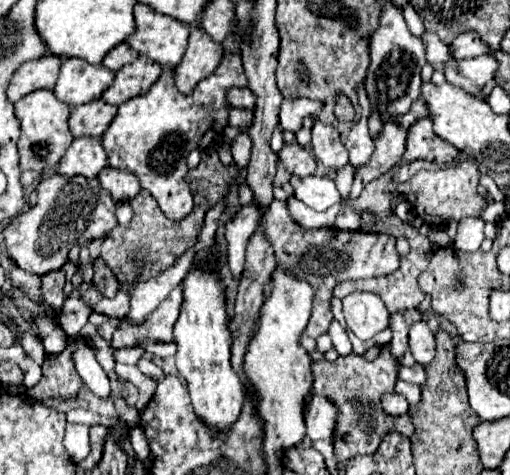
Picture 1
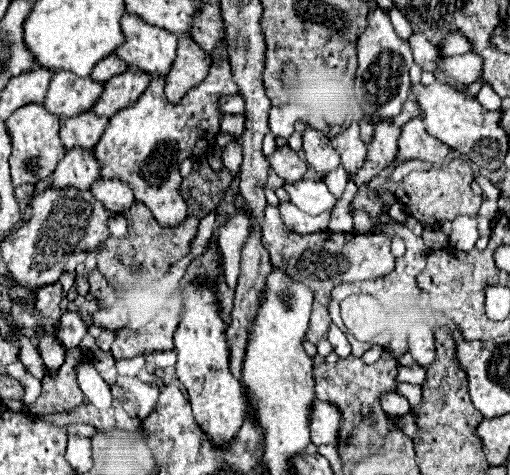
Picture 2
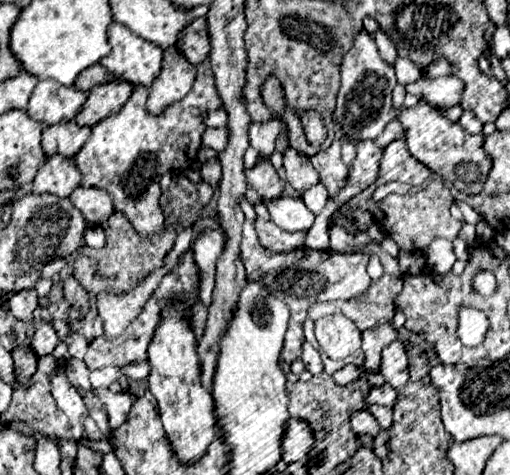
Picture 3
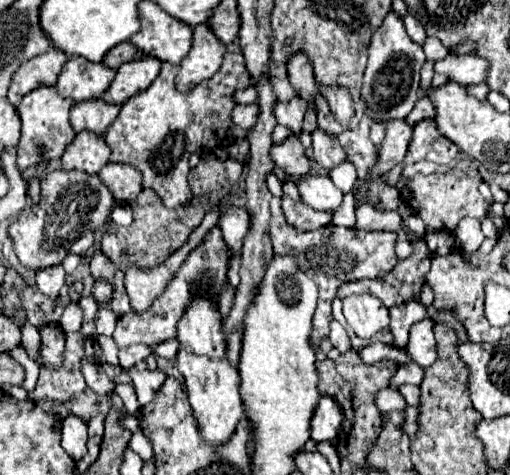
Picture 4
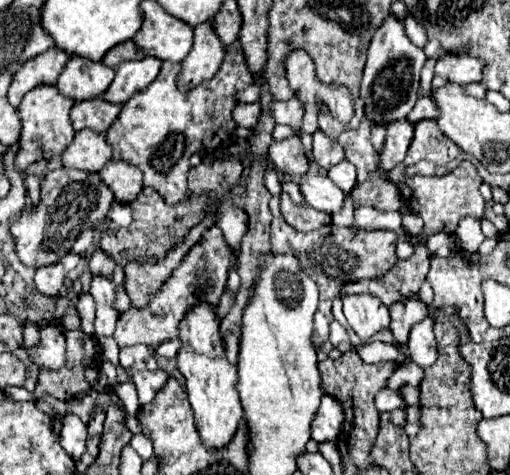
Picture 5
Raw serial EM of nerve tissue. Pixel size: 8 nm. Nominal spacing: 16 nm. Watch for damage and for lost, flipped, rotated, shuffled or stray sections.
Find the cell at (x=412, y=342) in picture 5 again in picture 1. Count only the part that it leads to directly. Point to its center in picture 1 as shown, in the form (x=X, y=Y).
(x=422, y=342)

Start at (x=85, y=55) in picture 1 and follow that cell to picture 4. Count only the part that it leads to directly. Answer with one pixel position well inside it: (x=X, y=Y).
(x=96, y=9)

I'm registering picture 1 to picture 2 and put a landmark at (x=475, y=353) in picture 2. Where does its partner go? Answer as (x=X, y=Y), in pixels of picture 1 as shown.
(x=475, y=355)

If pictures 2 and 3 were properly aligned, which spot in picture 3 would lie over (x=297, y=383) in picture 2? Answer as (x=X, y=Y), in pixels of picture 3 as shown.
(x=268, y=400)

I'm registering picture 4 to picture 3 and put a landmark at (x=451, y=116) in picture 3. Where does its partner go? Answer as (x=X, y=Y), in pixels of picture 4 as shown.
(x=479, y=95)

